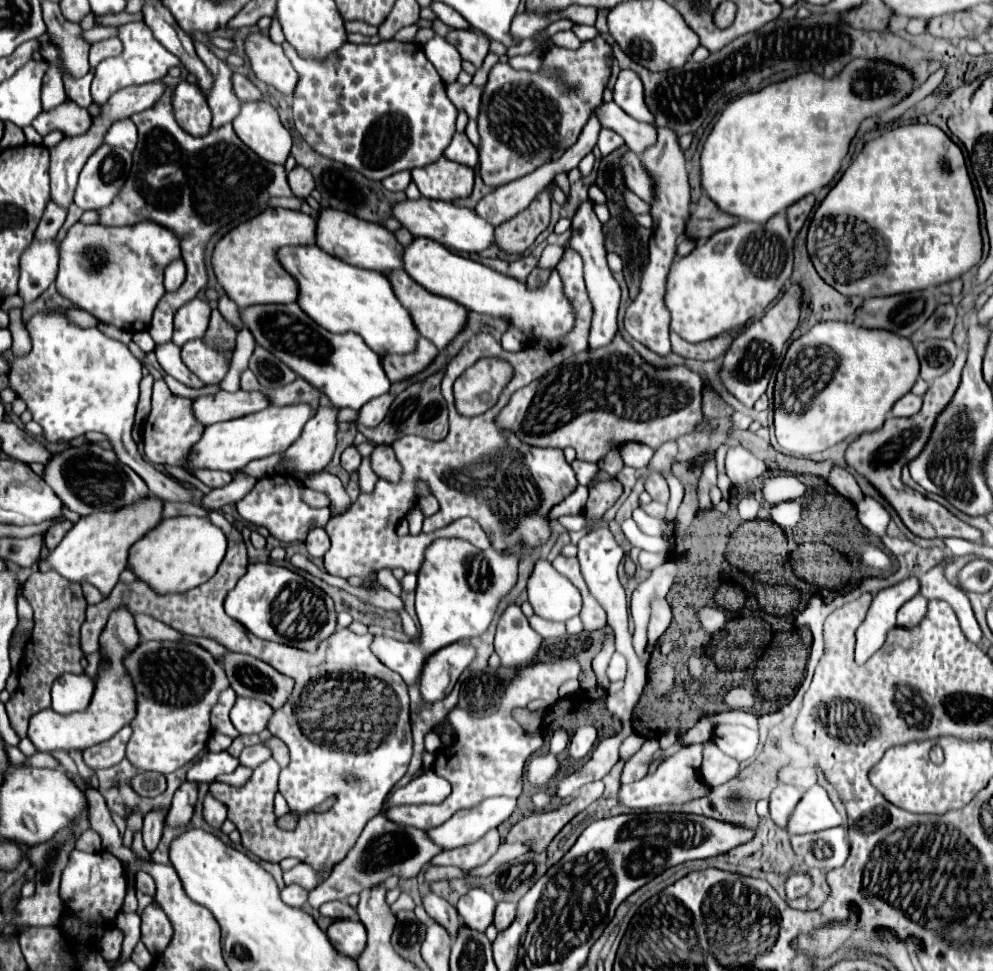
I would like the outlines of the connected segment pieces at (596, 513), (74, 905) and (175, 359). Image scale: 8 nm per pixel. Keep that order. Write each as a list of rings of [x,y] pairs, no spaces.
[[[610,478],[606,482],[596,482],[590,486],[590,498],[586,504],[586,516],[590,518],[590,526],[602,518],[602,514],[622,496],[622,482],[618,478]]]
[[[72,850],[70,860],[62,872],[62,884],[60,884],[60,896],[64,904],[76,912],[80,918],[90,922],[104,922],[112,924],[116,914],[122,908],[124,896],[126,896],[126,872],[124,864],[116,860],[110,852],[82,852]]]
[[[166,342],[166,344],[158,344],[154,352],[156,352],[156,358],[158,358],[158,362],[166,374],[170,374],[172,378],[176,378],[178,382],[182,382],[190,388],[202,388],[204,384],[200,384],[200,380],[182,362],[180,350],[182,348],[176,346],[174,342]]]

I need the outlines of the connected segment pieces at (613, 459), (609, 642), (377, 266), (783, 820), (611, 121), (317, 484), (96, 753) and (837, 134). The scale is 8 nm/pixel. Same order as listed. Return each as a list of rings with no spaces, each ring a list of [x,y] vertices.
[[[612,448],[604,460],[598,462],[598,468],[600,470],[606,470],[610,476],[618,476],[620,470],[622,470],[622,462],[620,462],[620,454],[618,454],[618,448]]]
[[[606,636],[600,654],[597,654],[592,661],[592,667],[594,672],[596,672],[596,678],[598,678],[598,688],[602,688],[602,690],[610,688],[610,682],[606,678],[606,669],[615,652],[614,641],[614,636]]]
[[[322,210],[320,212],[316,240],[324,252],[328,252],[330,256],[336,256],[356,268],[366,268],[366,270],[376,270],[380,274],[386,274],[390,270],[400,270],[404,266],[404,262],[402,262],[404,246],[396,240],[394,232],[386,230],[380,224],[372,224],[372,222],[364,222],[360,218],[348,216],[346,212],[340,212],[340,210]]]
[[[788,784],[776,786],[770,796],[770,818],[778,826],[786,826],[796,804],[802,800],[802,796],[804,796],[804,792],[794,786],[788,786]]]
[[[600,102],[592,114],[602,122],[604,128],[618,132],[626,146],[636,154],[640,154],[644,148],[648,148],[648,144],[652,144],[652,140],[656,140],[656,128],[652,124],[632,118],[616,102]]]
[[[322,470],[322,472],[314,472],[314,474],[308,474],[306,480],[304,480],[304,486],[306,488],[312,488],[312,490],[318,490],[318,492],[324,492],[332,504],[330,504],[330,510],[334,510],[336,514],[342,514],[348,510],[348,504],[350,504],[350,498],[340,482],[338,476]]]
[[[124,726],[110,740],[84,750],[82,756],[84,756],[86,766],[92,770],[100,770],[100,768],[110,768],[110,766],[118,764],[118,760],[124,758],[124,746],[126,746],[128,738],[130,738],[130,728]]]
[[[852,60],[852,64],[832,80],[824,80],[814,72],[804,72],[780,84],[744,94],[724,108],[704,142],[700,154],[700,186],[722,212],[736,216],[738,220],[764,224],[796,200],[828,186],[840,170],[840,162],[848,152],[848,144],[856,134],[858,124],[900,102],[910,86],[910,72],[898,66],[886,62],[876,64],[872,60]]]

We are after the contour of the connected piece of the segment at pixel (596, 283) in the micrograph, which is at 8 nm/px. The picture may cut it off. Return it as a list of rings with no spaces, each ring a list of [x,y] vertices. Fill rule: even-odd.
[[[582,200],[576,216],[572,218],[572,228],[574,234],[570,238],[570,242],[566,244],[566,248],[572,248],[576,252],[580,252],[580,256],[584,258],[584,278],[586,278],[586,288],[588,288],[588,296],[592,300],[594,306],[594,318],[592,318],[592,330],[590,330],[590,348],[602,348],[608,346],[614,336],[616,336],[616,316],[618,316],[618,304],[620,304],[620,286],[614,280],[608,264],[606,264],[606,248],[604,248],[604,236],[602,236],[602,224],[594,214],[592,202],[590,200]]]

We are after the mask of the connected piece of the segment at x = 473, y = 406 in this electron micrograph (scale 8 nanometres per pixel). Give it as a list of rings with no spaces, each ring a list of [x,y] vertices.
[[[482,358],[454,382],[454,404],[462,416],[478,416],[494,406],[504,384],[512,376],[512,366],[498,358]]]

